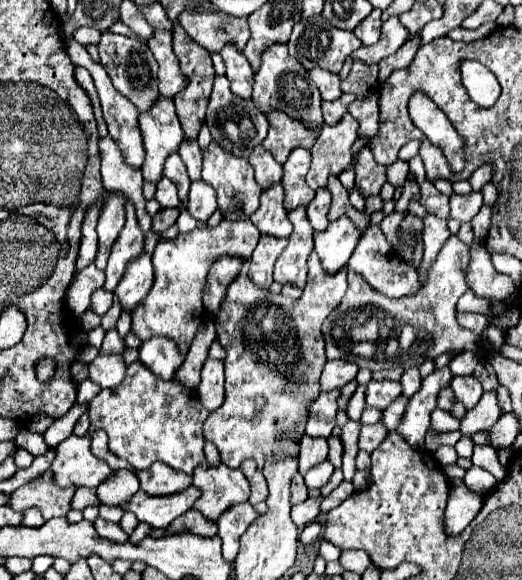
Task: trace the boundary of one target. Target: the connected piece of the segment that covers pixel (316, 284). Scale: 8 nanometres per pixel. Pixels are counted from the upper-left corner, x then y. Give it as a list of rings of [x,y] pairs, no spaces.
[[[311,251],[307,265],[309,265],[309,273],[307,273],[307,285],[303,289],[303,297],[291,299],[285,295],[271,295],[269,291],[253,285],[247,277],[247,271],[249,271],[249,259],[247,259],[237,279],[229,285],[227,295],[221,303],[221,311],[215,317],[217,339],[227,353],[225,401],[219,409],[209,413],[203,425],[203,435],[207,441],[215,443],[215,447],[219,449],[221,461],[229,467],[239,467],[245,459],[255,459],[257,467],[263,467],[265,455],[277,455],[277,451],[289,451],[293,457],[297,457],[297,443],[293,443],[293,447],[277,447],[277,431],[285,431],[289,423],[295,423],[297,419],[301,419],[303,423],[301,435],[303,435],[307,409],[309,409],[309,403],[321,393],[319,375],[327,361],[323,335],[321,335],[321,323],[341,303],[345,295],[345,287],[347,287],[345,267],[333,275],[327,273],[321,267],[321,261],[315,251]]]

